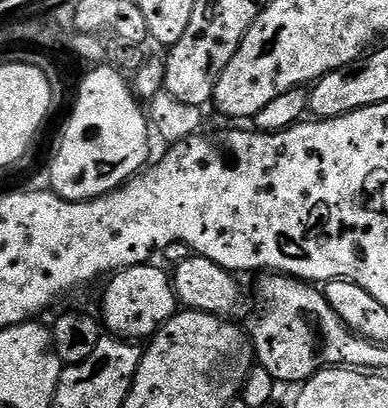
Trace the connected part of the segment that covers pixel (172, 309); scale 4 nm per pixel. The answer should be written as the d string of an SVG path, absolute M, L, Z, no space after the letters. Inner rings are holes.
M150 262L142 263L136 267L127 267L123 271L114 272L110 276L107 289L103 293L103 315L101 323L108 336L128 341L150 340L151 336L166 325L177 313L177 300L175 297L175 285L170 274L167 275L159 267L151 267Z

